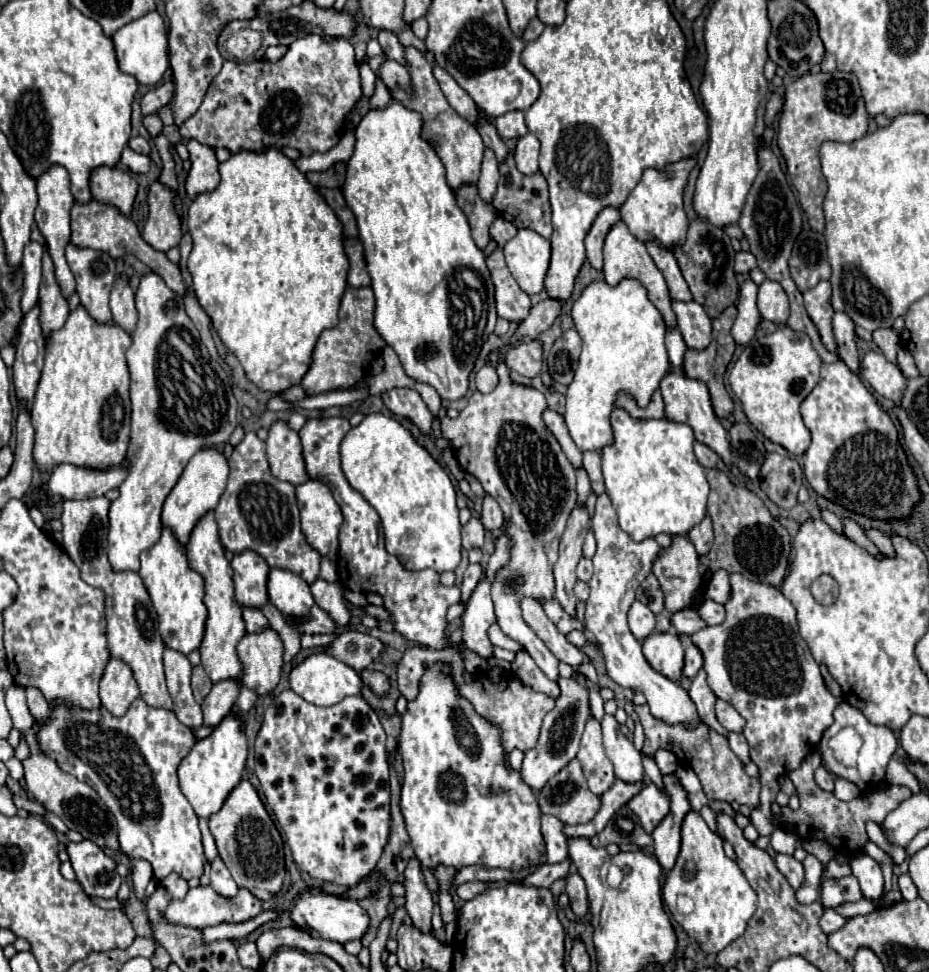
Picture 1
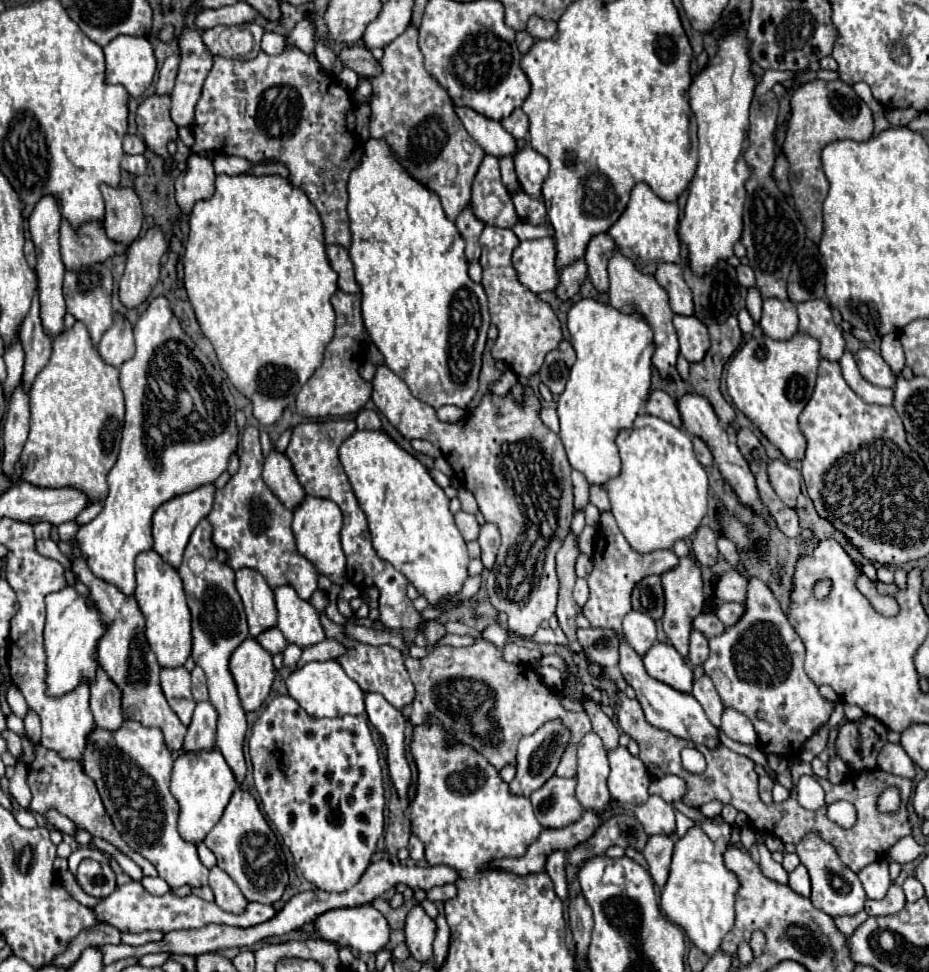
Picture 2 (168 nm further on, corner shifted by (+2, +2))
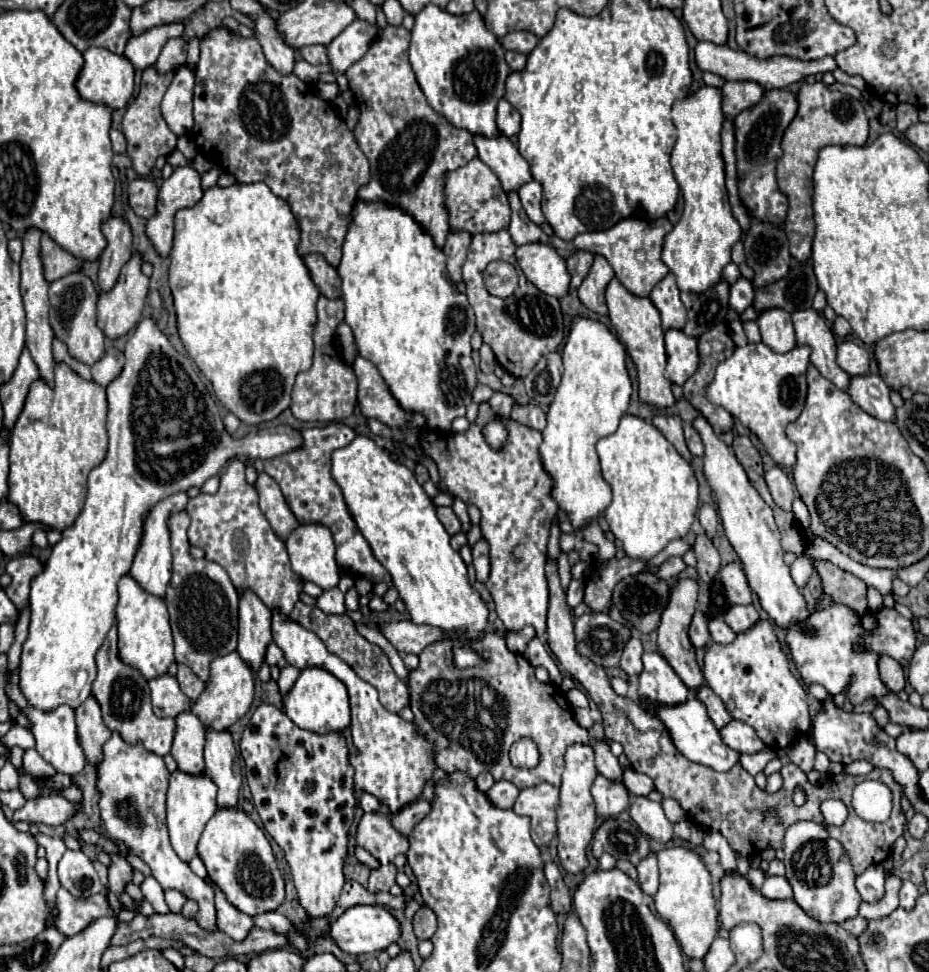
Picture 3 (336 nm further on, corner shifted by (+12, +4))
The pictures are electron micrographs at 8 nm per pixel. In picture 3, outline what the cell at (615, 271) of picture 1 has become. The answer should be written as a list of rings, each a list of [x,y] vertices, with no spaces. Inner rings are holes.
[[[612,278],[606,286],[606,304],[608,316],[618,332],[620,340],[626,344],[630,358],[638,368],[638,394],[640,400],[656,404],[660,408],[674,404],[674,394],[670,390],[670,380],[664,376],[666,370],[666,350],[664,350],[664,330],[660,324],[660,312],[650,298],[636,296],[622,286],[618,278]]]

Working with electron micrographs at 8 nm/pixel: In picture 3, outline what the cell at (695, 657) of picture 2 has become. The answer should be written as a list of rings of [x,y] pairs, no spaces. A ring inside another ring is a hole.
[[[696,612],[688,630],[690,642],[694,648],[704,648],[706,644],[710,644],[710,634],[708,634],[708,618],[702,612]]]

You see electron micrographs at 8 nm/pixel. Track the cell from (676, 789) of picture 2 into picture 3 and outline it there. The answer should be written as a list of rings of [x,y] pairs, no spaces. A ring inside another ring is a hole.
[[[632,768],[624,770],[624,782],[626,782],[630,794],[634,794],[634,796],[648,796],[654,790],[652,778],[646,776],[646,774],[640,774]]]

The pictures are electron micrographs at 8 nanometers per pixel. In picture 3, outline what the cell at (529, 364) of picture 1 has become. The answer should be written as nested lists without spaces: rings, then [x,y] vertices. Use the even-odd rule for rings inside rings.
[[[508,230],[474,234],[470,250],[468,250],[468,260],[464,262],[462,272],[464,272],[466,294],[476,314],[478,332],[484,336],[484,342],[492,348],[502,368],[516,378],[524,378],[544,354],[558,350],[558,346],[564,340],[564,324],[562,324],[558,298],[540,292],[522,276],[522,272],[520,272],[520,286],[512,296],[498,298],[486,290],[484,280],[482,280],[482,272],[486,270],[486,266],[492,260],[518,264],[514,258],[514,250],[516,250],[516,244],[512,242]]]

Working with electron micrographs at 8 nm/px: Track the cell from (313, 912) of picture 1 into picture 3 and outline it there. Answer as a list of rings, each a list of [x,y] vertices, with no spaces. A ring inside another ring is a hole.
[[[352,906],[338,920],[332,922],[330,936],[344,952],[360,956],[360,954],[386,950],[392,942],[398,940],[400,926],[398,920],[384,906]]]

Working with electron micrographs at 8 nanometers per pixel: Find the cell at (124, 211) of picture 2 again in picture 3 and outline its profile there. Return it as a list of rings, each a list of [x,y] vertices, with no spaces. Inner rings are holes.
[[[108,218],[102,224],[102,234],[108,244],[100,256],[98,286],[110,290],[116,284],[122,266],[132,256],[132,230],[124,218]]]

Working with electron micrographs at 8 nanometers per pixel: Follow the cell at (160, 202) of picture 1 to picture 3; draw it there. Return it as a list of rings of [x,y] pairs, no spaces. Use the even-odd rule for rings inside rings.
[[[134,252],[134,256],[122,268],[116,284],[108,292],[102,292],[98,298],[98,326],[110,338],[118,338],[118,336],[128,334],[136,326],[136,322],[140,322],[140,318],[142,318],[142,308],[144,308],[144,300],[148,294],[150,278],[142,274],[140,266],[142,266],[142,254]]]

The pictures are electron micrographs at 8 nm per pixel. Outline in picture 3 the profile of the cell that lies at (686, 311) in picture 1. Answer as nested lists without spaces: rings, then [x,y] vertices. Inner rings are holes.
[[[666,330],[666,374],[672,382],[684,384],[698,368],[698,346],[696,338],[684,334],[682,330]]]

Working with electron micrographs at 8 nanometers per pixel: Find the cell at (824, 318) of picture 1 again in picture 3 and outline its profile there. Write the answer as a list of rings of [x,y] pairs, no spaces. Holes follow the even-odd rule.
[[[814,308],[796,310],[792,314],[792,322],[796,330],[796,342],[808,344],[812,348],[810,362],[840,390],[848,390],[850,376],[836,364],[836,342],[832,328],[828,328],[824,316]]]

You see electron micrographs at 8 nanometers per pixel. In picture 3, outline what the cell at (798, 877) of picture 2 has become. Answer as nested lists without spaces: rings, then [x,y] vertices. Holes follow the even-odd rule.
[[[768,876],[764,886],[760,888],[760,892],[766,898],[772,900],[784,900],[784,898],[792,898],[792,886],[786,880],[786,876]]]

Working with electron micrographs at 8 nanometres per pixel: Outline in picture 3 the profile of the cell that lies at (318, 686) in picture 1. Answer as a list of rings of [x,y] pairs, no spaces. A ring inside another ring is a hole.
[[[318,666],[304,668],[298,680],[294,682],[292,690],[282,696],[282,702],[284,702],[284,712],[296,726],[314,730],[318,734],[326,734],[332,730],[346,730],[350,724],[350,702],[344,682]]]

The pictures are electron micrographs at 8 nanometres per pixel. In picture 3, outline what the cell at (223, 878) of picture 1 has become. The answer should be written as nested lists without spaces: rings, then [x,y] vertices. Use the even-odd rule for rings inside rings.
[[[212,882],[214,890],[214,902],[216,902],[216,924],[220,930],[224,930],[230,938],[244,940],[248,936],[248,930],[252,928],[252,918],[244,912],[240,912],[236,906],[232,906],[218,884]]]

